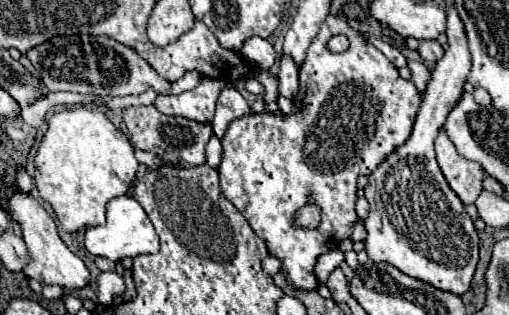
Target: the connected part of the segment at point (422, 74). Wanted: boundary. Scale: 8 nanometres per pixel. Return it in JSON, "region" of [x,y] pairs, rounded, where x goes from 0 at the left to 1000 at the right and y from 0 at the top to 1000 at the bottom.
{"region":[[[802,194],[802,219],[806,219],[806,238],[809,238],[806,257],[817,270],[821,295],[833,302],[841,251],[845,251],[845,219],[833,200],[825,200],[825,194]]]}

